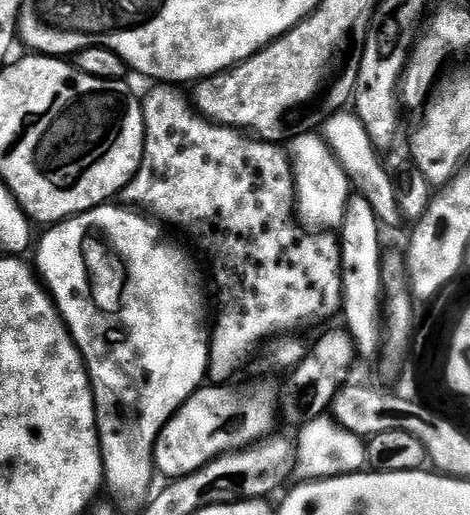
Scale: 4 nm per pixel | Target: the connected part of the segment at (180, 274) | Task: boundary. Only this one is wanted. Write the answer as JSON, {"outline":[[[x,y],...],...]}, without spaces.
{"outline":[[[104,205],[102,207],[94,207],[92,211],[86,211],[80,215],[75,215],[71,219],[64,219],[61,223],[56,223],[54,225],[48,226],[47,231],[43,236],[38,236],[37,246],[34,248],[35,251],[35,263],[33,262],[34,270],[37,272],[38,278],[41,280],[44,287],[47,288],[47,294],[51,296],[55,301],[55,307],[58,309],[60,315],[63,317],[64,323],[67,325],[68,331],[75,339],[76,345],[79,347],[79,352],[83,355],[83,363],[87,367],[87,374],[91,376],[91,391],[95,394],[95,424],[99,430],[99,448],[103,454],[103,477],[106,486],[109,488],[111,486],[111,491],[115,495],[120,495],[123,499],[139,499],[147,490],[151,487],[151,478],[156,478],[157,472],[155,470],[155,442],[157,437],[165,429],[167,422],[171,420],[176,413],[179,412],[179,406],[190,397],[193,392],[198,391],[200,387],[204,386],[205,380],[207,379],[207,362],[211,356],[211,339],[213,336],[212,328],[209,326],[209,319],[207,323],[207,291],[203,288],[203,275],[199,272],[199,267],[195,264],[195,259],[186,251],[183,247],[178,247],[175,243],[166,243],[163,240],[163,231],[158,227],[160,224],[156,222],[154,218],[148,217],[142,210],[132,209],[127,205],[118,205],[119,207],[111,207],[115,205]]]}

